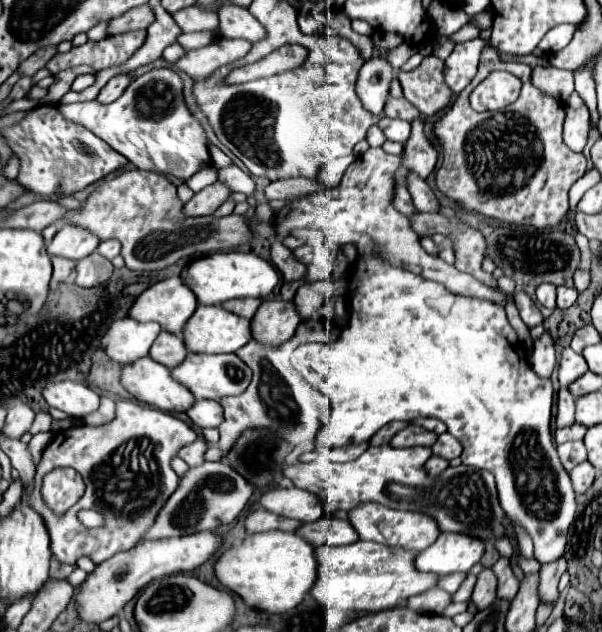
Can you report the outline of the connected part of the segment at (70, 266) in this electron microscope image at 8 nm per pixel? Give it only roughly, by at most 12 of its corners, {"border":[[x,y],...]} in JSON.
{"border":[[52,256],[54,282],[64,282],[74,272],[76,262]]}

